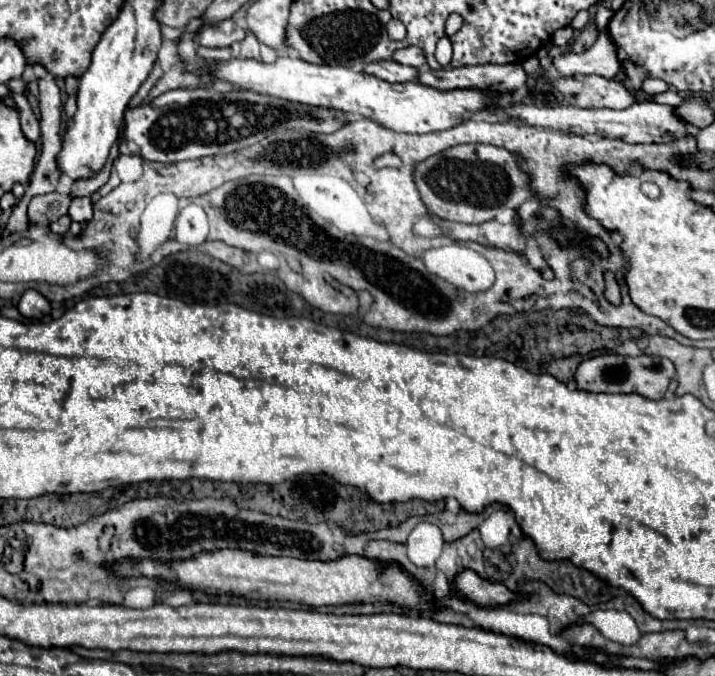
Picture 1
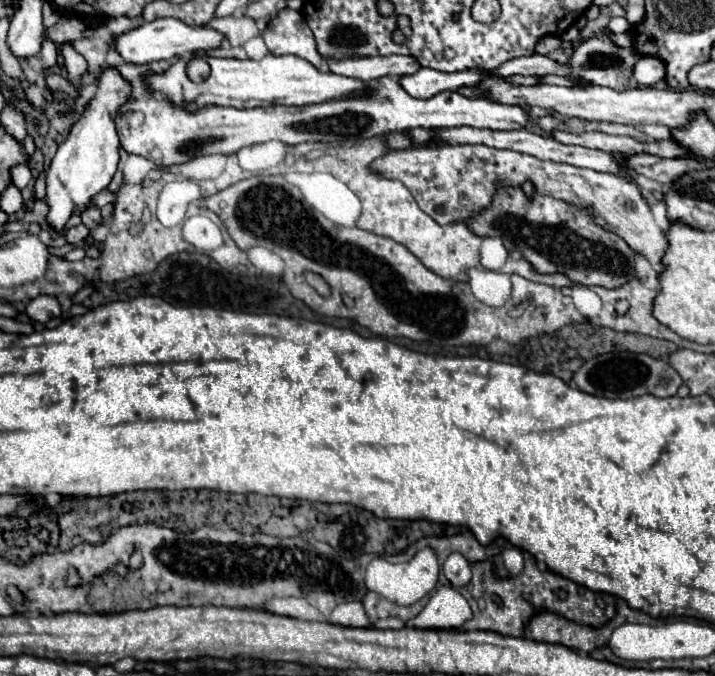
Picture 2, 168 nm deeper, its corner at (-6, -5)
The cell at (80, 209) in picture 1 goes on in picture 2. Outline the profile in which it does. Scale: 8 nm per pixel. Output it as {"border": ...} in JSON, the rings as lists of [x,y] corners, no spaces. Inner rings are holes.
{"border":[[[90,206],[82,212],[82,224],[88,228],[88,230],[94,230],[98,224],[102,222],[102,214],[100,214],[100,208],[96,206]]]}

